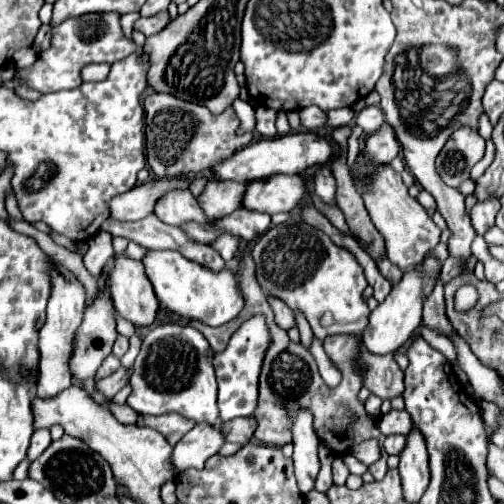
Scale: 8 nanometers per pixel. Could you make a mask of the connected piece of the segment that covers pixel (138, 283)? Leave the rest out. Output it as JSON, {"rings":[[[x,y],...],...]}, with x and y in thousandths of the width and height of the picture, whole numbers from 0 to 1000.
{"rings":[[[236,506],[216,534],[216,577],[228,605],[228,617],[260,637],[268,649],[296,649],[312,633],[315,621],[315,593],[308,593],[308,577],[300,577],[300,562],[284,538],[284,522],[256,514],[252,506]]]}

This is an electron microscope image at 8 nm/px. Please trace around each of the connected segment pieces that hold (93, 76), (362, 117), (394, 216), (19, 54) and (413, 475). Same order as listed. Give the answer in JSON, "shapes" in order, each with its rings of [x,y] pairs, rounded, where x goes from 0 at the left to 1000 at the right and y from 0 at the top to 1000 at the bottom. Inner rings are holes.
{"shapes":[[[[173,129],[161,141],[165,161],[204,161],[216,145],[216,129]]],[[[724,212],[708,232],[704,232],[704,244],[720,252],[724,264],[744,264],[760,244],[760,220],[752,212]]],[[[712,304],[696,335],[704,359],[716,363],[716,391],[724,399],[724,411],[752,462],[764,470],[764,494],[772,514],[800,538],[831,522],[843,510],[843,502],[871,482],[875,454],[859,442],[859,435],[831,407],[831,399],[812,387],[804,363],[796,359],[796,347],[780,339],[776,327],[744,323],[736,312]]],[[[56,93],[50,97],[42,97],[28,105],[24,113],[24,121],[38,137],[50,137],[67,127],[75,113],[75,107],[65,97],[65,93]]],[[[827,851],[812,859],[808,883],[792,907],[800,990],[808,998],[831,998],[851,962],[851,907],[843,891],[843,871]]]]}

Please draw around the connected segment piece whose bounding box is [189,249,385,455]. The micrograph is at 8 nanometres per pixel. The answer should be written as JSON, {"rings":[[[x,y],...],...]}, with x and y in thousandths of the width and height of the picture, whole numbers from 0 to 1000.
{"rings":[[[474,494],[458,518],[458,530],[474,530],[470,558],[474,558],[474,569],[486,589],[486,609],[474,621],[474,629],[466,637],[454,637],[435,649],[415,649],[395,637],[383,637],[375,645],[395,653],[407,665],[407,673],[415,677],[415,685],[423,688],[423,696],[435,700],[435,696],[442,696],[442,688],[450,688],[454,669],[490,629],[502,629],[514,621],[522,621],[530,629],[530,645],[538,653],[542,681],[538,681],[534,696],[526,700],[518,756],[514,756],[514,800],[502,819],[502,827],[514,839],[506,867],[530,883],[542,883],[542,887],[562,887],[565,879],[577,879],[577,831],[585,831],[585,815],[613,812],[621,819],[621,851],[625,851],[633,875],[651,885],[661,899],[687,901],[704,879],[712,881],[728,871],[748,871],[752,879],[760,879],[764,863],[748,847],[748,827],[728,823],[720,800],[708,788],[712,772],[720,768],[716,732],[708,728],[708,685],[712,685],[708,669],[657,665],[645,673],[645,692],[649,692],[657,716],[681,740],[677,764],[669,764],[665,772],[649,768],[625,728],[625,712],[617,708],[617,700],[597,681],[581,681],[577,673],[569,673],[569,657],[562,657],[542,637],[542,613],[534,609],[530,589],[526,589],[522,573],[514,569],[514,562],[506,562],[506,522],[502,522],[498,506],[482,494]]]}

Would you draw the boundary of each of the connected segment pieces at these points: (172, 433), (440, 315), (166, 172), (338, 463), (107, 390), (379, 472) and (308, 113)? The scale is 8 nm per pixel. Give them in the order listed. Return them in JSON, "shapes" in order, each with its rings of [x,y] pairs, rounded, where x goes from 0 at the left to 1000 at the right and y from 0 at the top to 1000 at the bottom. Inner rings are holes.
{"shapes":[[[[276,823],[272,827],[272,843],[276,847],[300,847],[315,859],[327,863],[327,871],[347,887],[355,879],[355,871],[383,851],[387,839],[379,839],[375,831],[363,831],[359,823],[319,823],[319,827],[300,827],[300,823]]],[[[867,554],[855,585],[847,585],[839,593],[839,641],[875,665],[899,661],[899,649],[891,645],[891,633],[883,629],[883,593],[879,593],[879,558],[875,554]]],[[[300,185],[284,200],[288,208],[288,300],[292,327],[312,351],[351,351],[395,343],[419,335],[431,319],[458,312],[478,292],[494,288],[502,264],[474,260],[474,236],[462,212],[450,220],[423,228],[411,212],[391,204],[371,204],[363,196],[347,196],[331,185]]],[[[665,907],[657,927],[661,927],[661,958],[667,962],[685,962],[688,948],[694,942],[688,923],[685,923],[673,907]]],[[[236,728],[224,744],[200,752],[200,756],[188,756],[188,772],[192,772],[196,780],[204,780],[208,792],[224,792],[228,780],[240,776],[252,756],[256,756],[256,740],[252,740],[244,728]]],[[[756,895],[756,911],[752,911],[744,923],[736,923],[732,935],[736,935],[736,942],[740,942],[748,954],[764,946],[764,938],[768,938],[768,899],[764,899],[764,895]]],[[[625,208],[605,212],[605,220],[593,224],[593,232],[597,232],[597,248],[605,256],[629,256],[629,252],[645,248],[645,224]]]]}

